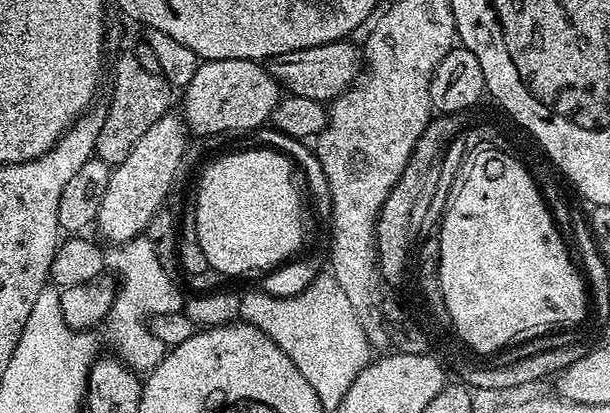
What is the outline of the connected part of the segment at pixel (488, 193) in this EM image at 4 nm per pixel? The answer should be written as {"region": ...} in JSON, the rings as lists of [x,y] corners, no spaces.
{"region":[[[494,153],[477,154],[476,160],[474,162],[465,162],[467,166],[467,173],[459,179],[459,189],[450,196],[450,200],[447,203],[446,212],[443,213],[442,223],[438,227],[437,239],[439,238],[439,251],[437,251],[437,257],[439,259],[439,280],[440,288],[443,291],[444,304],[447,307],[448,314],[450,316],[450,327],[454,329],[456,333],[463,332],[468,338],[473,338],[473,342],[477,346],[488,346],[493,353],[498,352],[500,349],[506,348],[512,342],[518,341],[523,335],[522,332],[527,332],[525,334],[534,333],[536,330],[551,330],[556,326],[577,326],[573,324],[579,324],[583,319],[589,316],[589,289],[588,285],[585,283],[584,277],[581,275],[580,269],[577,267],[576,261],[573,259],[571,261],[571,256],[567,253],[567,244],[563,241],[563,236],[559,233],[559,228],[555,225],[555,220],[551,215],[553,215],[552,209],[545,207],[543,204],[539,204],[539,199],[533,194],[533,189],[531,189],[531,183],[528,182],[529,177],[523,176],[523,168],[518,168],[514,162],[507,160],[505,158],[497,158]]]}

